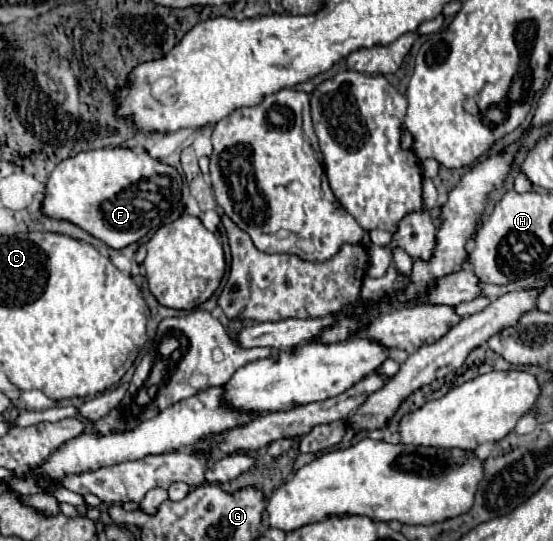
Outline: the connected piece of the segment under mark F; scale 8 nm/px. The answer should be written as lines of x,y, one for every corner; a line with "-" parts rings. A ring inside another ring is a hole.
128,147
92,149
78,153
56,165
46,183
44,215
54,219
68,219
70,223
82,227
90,235
104,241
108,247
124,249
132,243
138,243
152,229
158,229
176,209
180,209
182,185
184,181
176,167
150,157
144,149
128,149

